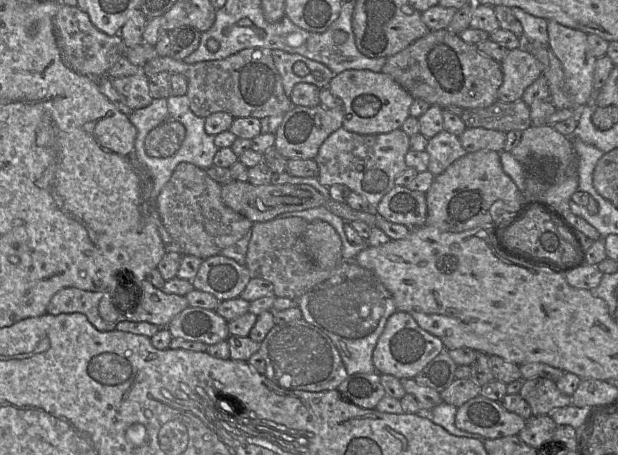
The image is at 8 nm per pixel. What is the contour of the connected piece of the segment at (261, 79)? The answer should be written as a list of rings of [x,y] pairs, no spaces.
[[[247,48],[221,60],[209,60],[194,64],[175,60],[168,56],[156,57],[146,63],[144,74],[150,77],[160,72],[182,74],[187,79],[186,95],[191,111],[201,118],[216,112],[225,112],[238,117],[262,119],[284,115],[292,107],[290,97],[285,94],[281,76],[274,64],[272,50]]]

